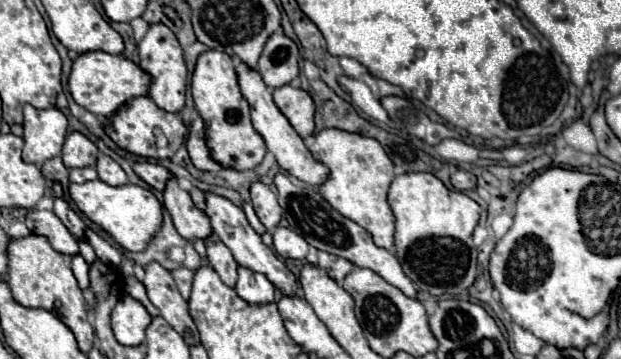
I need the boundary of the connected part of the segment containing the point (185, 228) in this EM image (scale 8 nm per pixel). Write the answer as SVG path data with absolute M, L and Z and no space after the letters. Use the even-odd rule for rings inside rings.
M177 179L167 181L167 189L163 193L165 197L165 207L173 217L173 225L179 231L179 235L191 243L195 241L205 241L211 237L211 219L207 217L205 211L197 209L189 197L187 191L183 191L177 185Z

